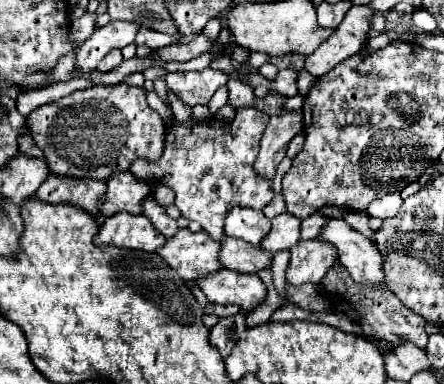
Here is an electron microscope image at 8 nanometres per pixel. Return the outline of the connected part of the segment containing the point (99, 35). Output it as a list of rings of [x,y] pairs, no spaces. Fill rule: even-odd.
[[[120,20],[96,28],[94,34],[76,50],[78,70],[82,70],[82,74],[84,70],[94,70],[106,52],[114,48],[122,50],[124,46],[132,44],[138,28],[140,26],[134,22],[120,22]]]

